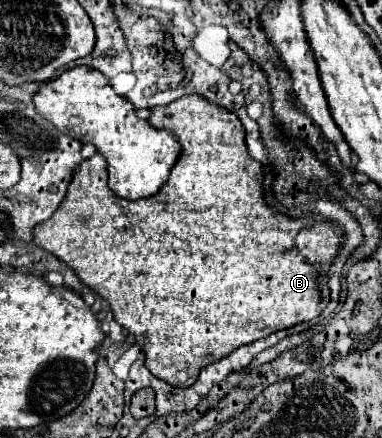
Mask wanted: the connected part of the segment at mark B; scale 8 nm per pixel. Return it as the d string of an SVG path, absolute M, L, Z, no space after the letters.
M187 95L187 97L181 97L165 107L155 107L151 117L149 117L149 123L153 127L159 127L159 129L161 127L171 129L183 147L181 157L175 163L175 167L171 169L169 181L161 187L161 191L155 193L153 197L147 197L147 199L127 201L123 207L125 215L121 215L121 197L117 197L109 187L105 187L105 173L103 173L105 161L97 153L91 159L85 159L77 167L79 171L75 173L75 177L69 185L67 197L63 199L59 209L53 213L53 217L43 221L39 227L35 227L35 243L39 247L43 247L45 251L53 253L55 257L59 257L61 261L65 261L85 285L89 285L95 293L99 293L103 299L109 301L115 321L125 331L135 335L135 343L143 349L143 353L147 357L145 365L155 377L167 381L173 387L191 387L197 381L197 375L205 365L229 355L231 351L235 351L237 347L241 347L245 343L263 339L279 329L287 329L287 327L293 327L293 325L303 323L303 321L311 321L327 307L331 297L327 297L329 291L325 285L325 275L327 275L327 269L331 267L331 263L335 261L339 249L343 247L343 229L333 225L331 221L325 221L321 215L289 217L285 213L275 211L271 205L265 203L263 165L259 161L251 159L247 145L245 145L245 129L235 113L231 113L219 105L211 105L211 101L207 101L199 95Z

